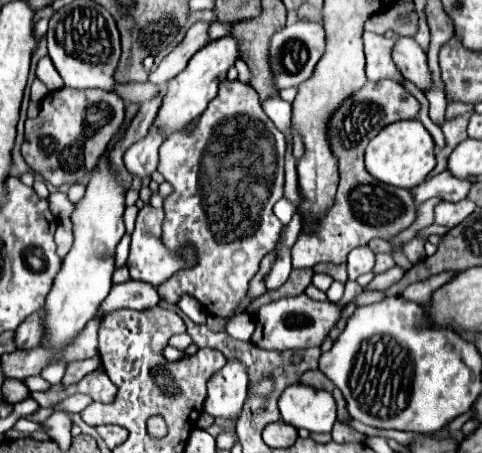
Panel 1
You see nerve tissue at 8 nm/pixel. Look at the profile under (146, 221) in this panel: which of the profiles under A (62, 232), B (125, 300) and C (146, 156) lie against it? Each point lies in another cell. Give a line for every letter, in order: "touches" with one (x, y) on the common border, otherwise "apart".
A: apart
B: touches (144, 281)
C: apart

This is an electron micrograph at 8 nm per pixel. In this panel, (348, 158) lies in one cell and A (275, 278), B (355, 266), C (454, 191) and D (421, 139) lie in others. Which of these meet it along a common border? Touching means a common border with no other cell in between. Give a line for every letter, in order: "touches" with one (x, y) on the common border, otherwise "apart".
A: touches (290, 258)
B: touches (353, 249)
C: touches (413, 198)
D: touches (364, 156)

